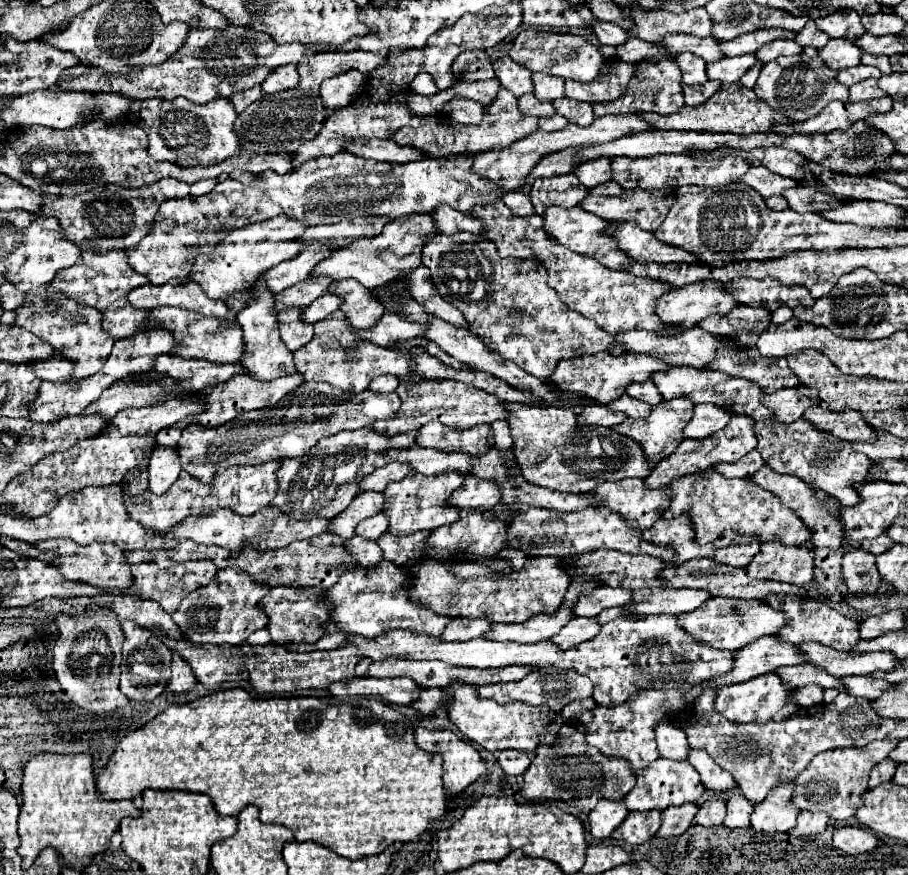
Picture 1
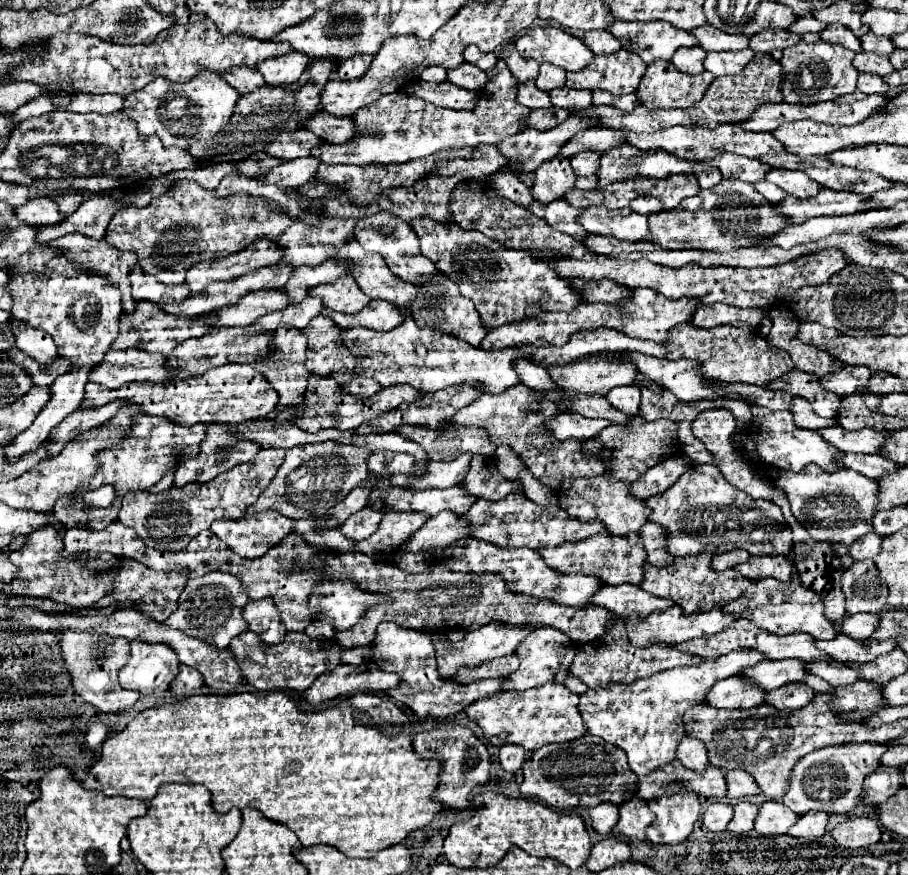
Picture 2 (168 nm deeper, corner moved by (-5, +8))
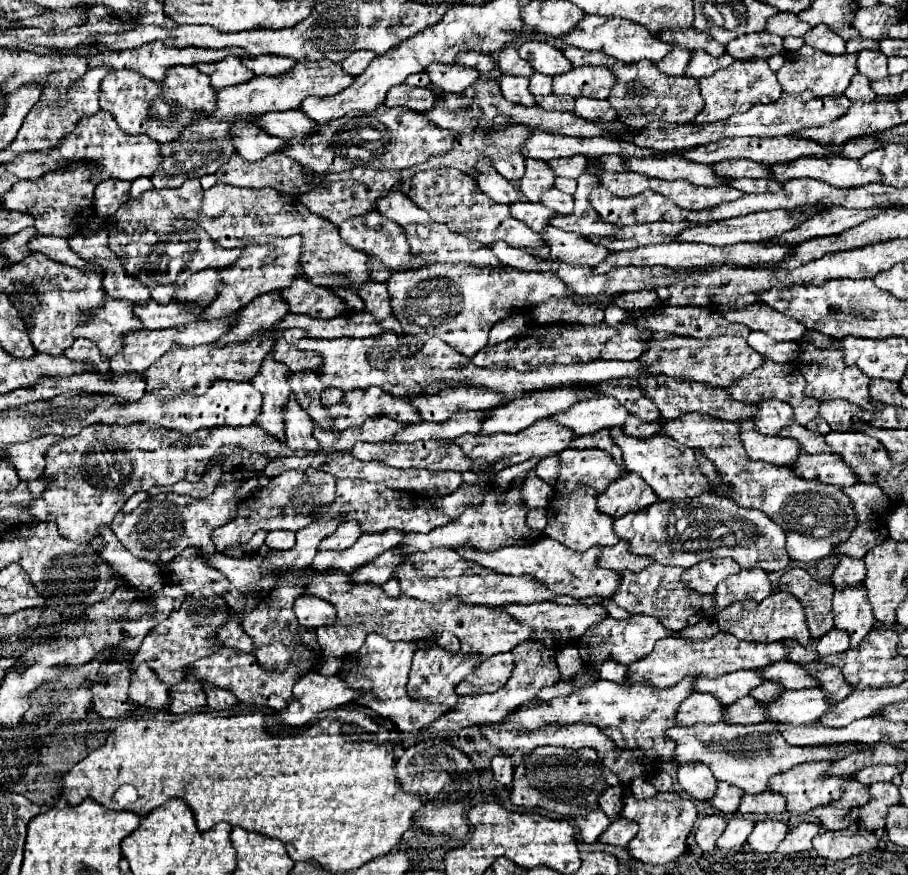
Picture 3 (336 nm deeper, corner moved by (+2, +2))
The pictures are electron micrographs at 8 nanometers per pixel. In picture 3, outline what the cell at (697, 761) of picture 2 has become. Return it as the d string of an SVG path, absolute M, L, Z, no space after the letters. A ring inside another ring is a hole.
M681 763L677 767L677 779L683 791L699 801L707 801L717 785L717 779L709 773L709 767L701 763Z

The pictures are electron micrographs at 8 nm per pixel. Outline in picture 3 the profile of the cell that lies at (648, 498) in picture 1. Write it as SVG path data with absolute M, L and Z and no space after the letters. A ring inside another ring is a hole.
M577 485L573 491L569 491L565 497L553 497L547 505L547 527L545 527L545 535L567 545L569 549L577 549L577 551L585 551L593 545L613 545L619 543L621 537L617 537L617 533L613 531L613 517L609 517L607 513L601 513L597 509L597 491L593 487L587 485Z

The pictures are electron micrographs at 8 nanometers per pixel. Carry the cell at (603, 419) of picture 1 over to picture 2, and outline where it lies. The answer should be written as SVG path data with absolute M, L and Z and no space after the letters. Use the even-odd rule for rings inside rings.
M560 413L556 415L556 419L550 419L546 423L546 429L550 431L552 439L592 439L596 433L600 433L604 427L608 427L606 419L588 419L576 413Z

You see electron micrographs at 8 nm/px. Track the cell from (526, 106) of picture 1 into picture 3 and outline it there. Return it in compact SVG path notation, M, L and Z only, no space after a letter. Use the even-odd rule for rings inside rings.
M501 75L501 93L503 93L503 97L507 101L529 105L529 107L537 107L535 97L529 93L527 87L529 87L529 79L525 79L525 77Z

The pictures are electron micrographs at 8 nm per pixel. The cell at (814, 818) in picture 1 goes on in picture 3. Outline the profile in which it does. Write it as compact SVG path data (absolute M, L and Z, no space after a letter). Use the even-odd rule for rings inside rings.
M801 823L801 825L797 825L795 829L791 829L787 833L787 837L777 847L777 851L783 853L783 855L807 851L807 849L811 849L811 841L813 841L813 837L817 833L819 833L819 825L815 825L815 823Z

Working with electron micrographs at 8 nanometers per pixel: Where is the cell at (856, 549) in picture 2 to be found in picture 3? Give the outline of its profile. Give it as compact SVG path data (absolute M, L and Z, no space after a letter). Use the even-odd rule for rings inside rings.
M839 555L831 583L835 587L841 587L841 585L857 585L863 579L865 579L865 561L853 559L853 557L847 557L847 555Z

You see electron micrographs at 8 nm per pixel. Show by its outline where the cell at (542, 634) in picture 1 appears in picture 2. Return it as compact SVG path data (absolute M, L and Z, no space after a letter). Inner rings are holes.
M488 623L476 631L466 633L466 637L460 643L434 643L438 675L444 681L454 681L460 667L478 667L480 663L486 663L486 661L492 661L496 657L514 653L518 643L532 631L534 631L534 627L530 627L530 625L528 627L506 627L502 623Z

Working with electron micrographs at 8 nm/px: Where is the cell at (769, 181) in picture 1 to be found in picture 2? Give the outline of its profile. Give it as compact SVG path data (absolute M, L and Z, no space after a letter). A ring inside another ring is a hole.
M716 155L716 159L704 159L710 163L710 167L720 169L724 179L740 179L746 183L756 183L766 177L770 171L768 165L764 165L758 159L744 159L740 155Z

